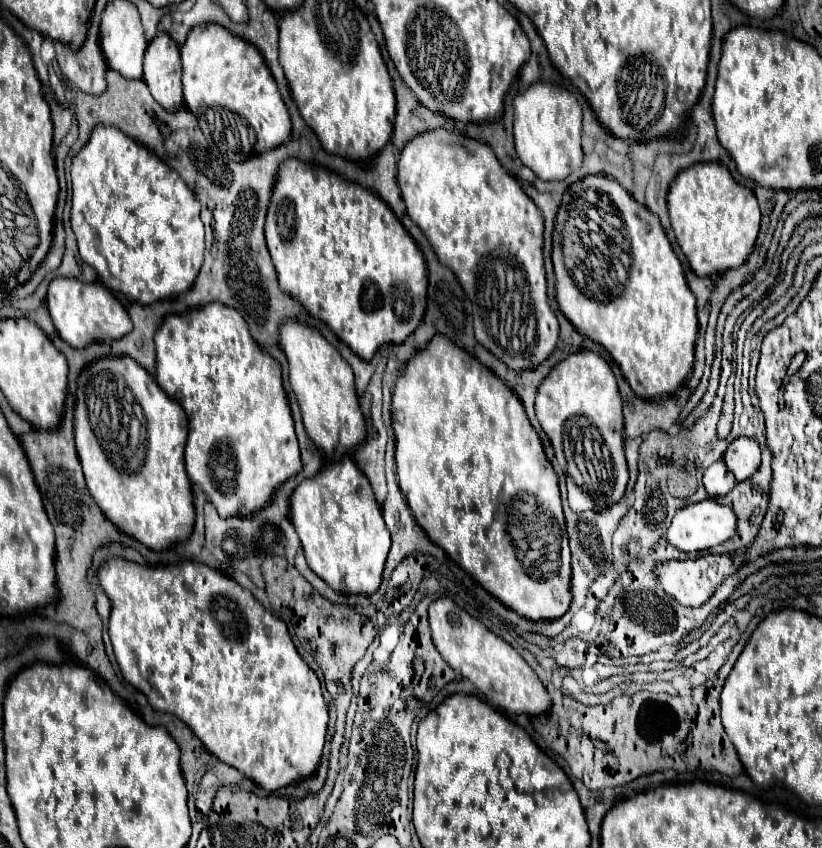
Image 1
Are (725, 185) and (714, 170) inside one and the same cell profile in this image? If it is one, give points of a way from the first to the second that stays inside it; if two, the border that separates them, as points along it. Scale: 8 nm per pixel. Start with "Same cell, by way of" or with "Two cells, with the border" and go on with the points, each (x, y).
Same cell, by way of (722, 178)

